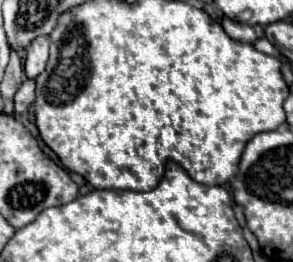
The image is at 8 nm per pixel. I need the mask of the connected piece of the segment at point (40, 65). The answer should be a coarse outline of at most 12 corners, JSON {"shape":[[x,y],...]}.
{"shape":[[38,36],[24,52],[26,78],[46,68],[48,36]]}

